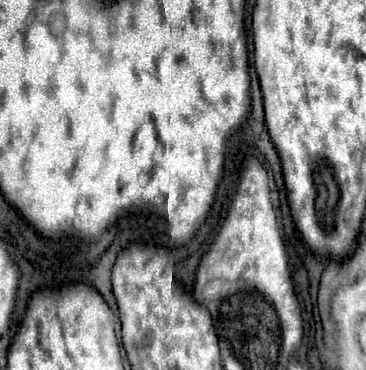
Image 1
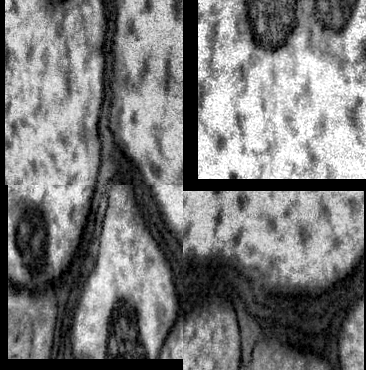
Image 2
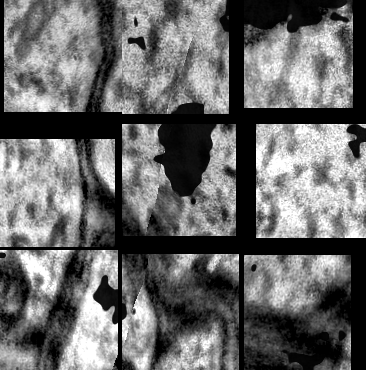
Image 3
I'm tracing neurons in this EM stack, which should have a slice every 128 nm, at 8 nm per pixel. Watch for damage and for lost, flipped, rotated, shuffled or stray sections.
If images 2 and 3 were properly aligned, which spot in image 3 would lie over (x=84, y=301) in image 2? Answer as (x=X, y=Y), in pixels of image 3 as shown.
(x=70, y=330)

